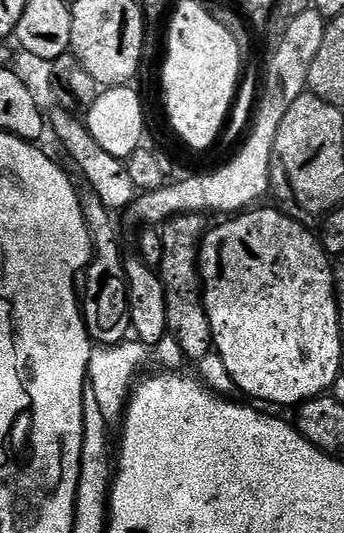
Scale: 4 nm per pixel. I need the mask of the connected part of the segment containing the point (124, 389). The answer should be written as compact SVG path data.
M169 335L153 348L137 339L127 339L121 341L118 345L95 344L91 348L86 380L89 389L96 394L96 404L99 405L100 412L104 415L107 423L121 422L126 411L126 403L129 401L130 394L143 372L141 369L150 360L154 360L158 364L157 368L162 371L178 371L184 365L180 347Z

